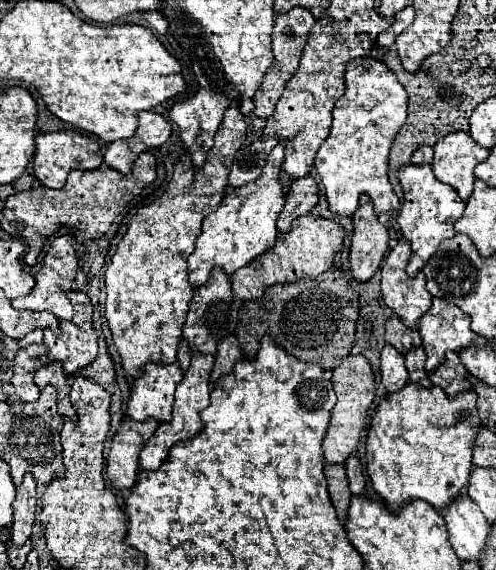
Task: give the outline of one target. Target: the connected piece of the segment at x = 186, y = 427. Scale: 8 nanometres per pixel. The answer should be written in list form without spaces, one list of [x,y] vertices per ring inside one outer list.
[[[199,351],[191,353],[189,371],[183,375],[183,381],[177,385],[177,391],[175,391],[173,419],[167,421],[167,423],[161,423],[157,427],[155,435],[145,443],[145,447],[141,451],[141,457],[139,457],[141,469],[157,469],[157,467],[161,467],[165,455],[169,453],[169,449],[175,443],[179,443],[183,439],[189,439],[189,437],[193,437],[199,431],[199,427],[201,427],[199,413],[209,405],[209,393],[211,393],[209,375],[211,375],[211,369],[213,369],[213,355],[199,355]]]

